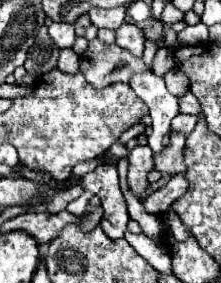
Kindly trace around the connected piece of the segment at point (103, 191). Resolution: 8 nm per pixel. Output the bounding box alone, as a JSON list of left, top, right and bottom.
[82,164,130,240]

